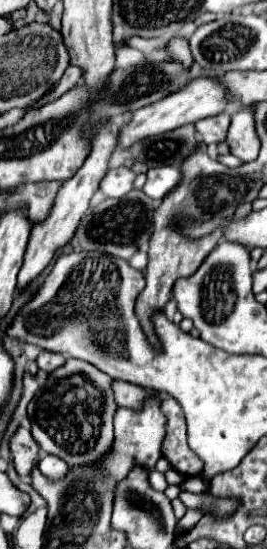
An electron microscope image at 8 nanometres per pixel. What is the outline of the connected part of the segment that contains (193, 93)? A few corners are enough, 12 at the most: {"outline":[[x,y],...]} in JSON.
{"outline":[[199,76],[125,122],[131,144],[225,110],[225,88]]}

